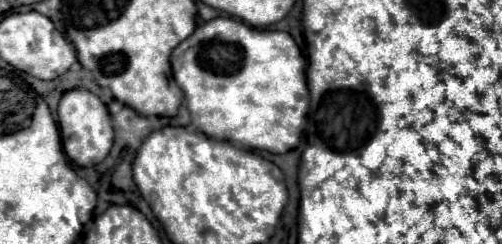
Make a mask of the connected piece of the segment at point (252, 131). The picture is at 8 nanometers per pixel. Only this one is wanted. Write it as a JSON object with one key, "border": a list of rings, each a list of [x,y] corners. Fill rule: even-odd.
{"border":[[[215,18],[199,26],[173,50],[171,68],[175,82],[185,94],[193,128],[209,138],[237,142],[243,148],[267,150],[271,154],[285,154],[297,148],[309,112],[309,88],[305,78],[307,60],[291,34],[257,30],[233,18]]]}

